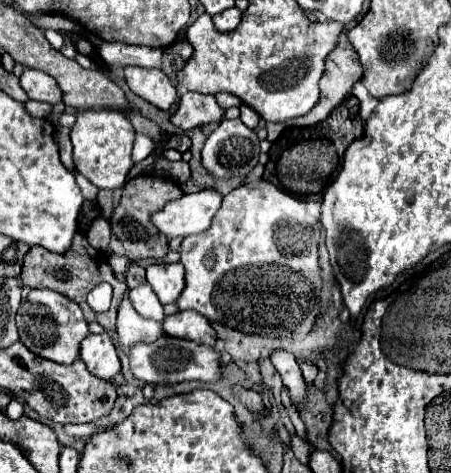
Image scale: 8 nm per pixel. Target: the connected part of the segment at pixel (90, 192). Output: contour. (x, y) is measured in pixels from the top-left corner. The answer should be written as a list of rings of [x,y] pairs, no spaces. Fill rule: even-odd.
[[[75,173],[75,179],[77,179],[77,183],[79,183],[81,191],[83,191],[83,197],[85,197],[87,201],[97,201],[97,193],[99,193],[99,189],[97,189],[95,185],[91,185],[85,177],[79,177],[79,173]]]

